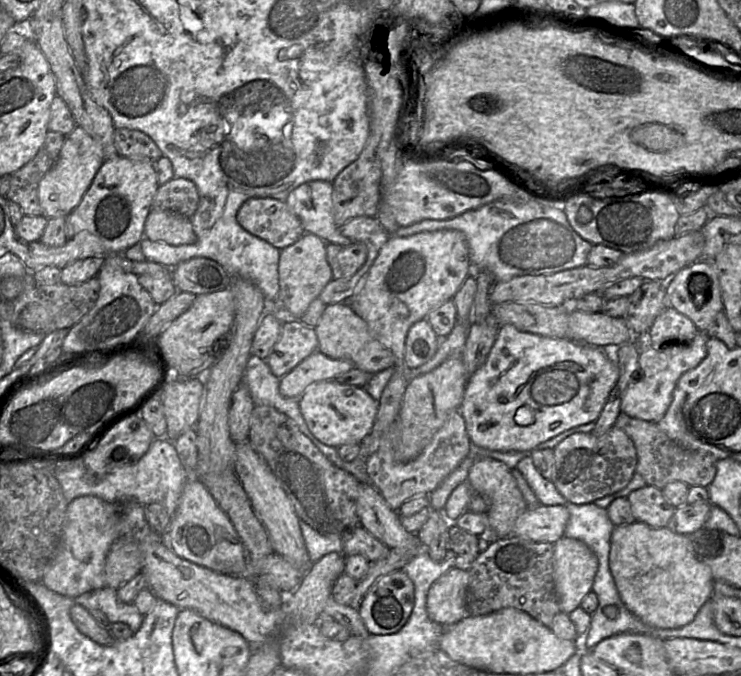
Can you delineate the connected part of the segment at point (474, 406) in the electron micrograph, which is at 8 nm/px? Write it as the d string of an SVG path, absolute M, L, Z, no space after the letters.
M511 324L500 325L495 342L484 364L468 377L463 400L458 408L462 415L468 437L471 443L477 447L494 451L532 451L535 447L547 441L561 432L572 427L595 422L599 417L613 387L619 378L619 368L615 360L615 349L619 346L606 345L604 347L588 345L564 338L542 336L531 332L518 330Z

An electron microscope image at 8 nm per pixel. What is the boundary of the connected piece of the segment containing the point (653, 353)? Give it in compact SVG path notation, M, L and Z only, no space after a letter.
M699 331L690 344L676 345L671 348L665 347L655 350L652 346L641 350L638 368L631 377L620 410L626 415L645 421L658 423L669 408L673 391L681 375L696 367L706 356L706 343L709 336L705 331Z

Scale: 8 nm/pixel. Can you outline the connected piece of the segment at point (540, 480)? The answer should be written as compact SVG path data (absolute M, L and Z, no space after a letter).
M531 456L522 458L515 469L525 478L528 485L542 505L566 505L567 500L557 490L554 483L545 479L536 469Z

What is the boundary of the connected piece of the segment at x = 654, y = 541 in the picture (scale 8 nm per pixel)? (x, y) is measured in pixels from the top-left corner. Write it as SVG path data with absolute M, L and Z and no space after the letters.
M640 521L615 526L610 541L609 567L623 604L653 627L674 629L689 624L713 595L711 569L696 556L690 536L678 534L667 527L653 528Z

